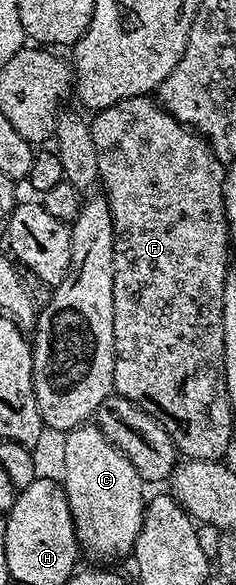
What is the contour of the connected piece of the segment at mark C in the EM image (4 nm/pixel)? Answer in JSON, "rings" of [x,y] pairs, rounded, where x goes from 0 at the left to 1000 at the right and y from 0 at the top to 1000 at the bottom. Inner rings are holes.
{"rings":[[[352,725],[318,732],[318,735],[292,737],[275,744],[280,757],[263,762],[263,812],[254,812],[254,822],[263,826],[263,836],[280,841],[280,853],[297,863],[297,874],[305,875],[305,889],[314,891],[314,908],[331,918],[331,932],[381,954],[403,954],[403,962],[415,964],[466,964],[449,961],[483,961],[496,954],[517,954],[555,945],[576,930],[576,923],[593,916],[593,903],[602,901],[602,885],[619,879],[619,860],[627,856],[627,844],[614,844],[602,836],[610,836],[610,826],[602,815],[576,807],[576,800],[559,800],[559,793],[538,786],[525,778],[513,776],[500,768],[492,768],[466,754],[441,745],[441,738],[415,730],[411,725]]]}

